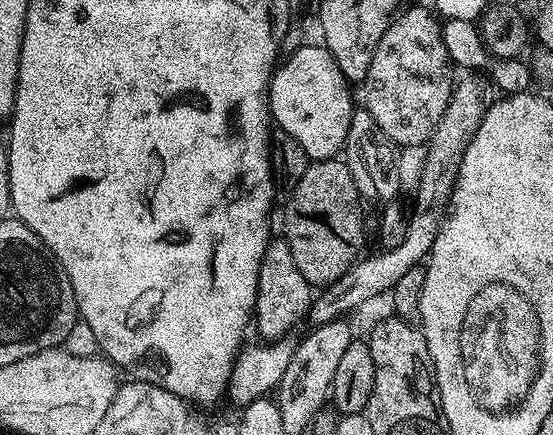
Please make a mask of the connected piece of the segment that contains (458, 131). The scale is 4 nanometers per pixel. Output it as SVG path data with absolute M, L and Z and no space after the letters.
M463 75L454 82L451 98L445 107L445 115L437 123L429 142L427 159L424 161L423 182L419 185L419 198L415 201L415 211L407 217L405 239L397 243L397 247L386 251L378 251L372 257L364 256L355 265L341 275L332 285L326 286L323 293L311 302L309 321L312 326L324 325L330 321L347 315L350 309L358 310L367 299L383 292L389 292L409 272L409 267L423 265L430 258L431 248L443 225L443 218L451 203L451 191L455 186L457 171L481 119L489 104L488 98L483 98L484 78L479 75Z

